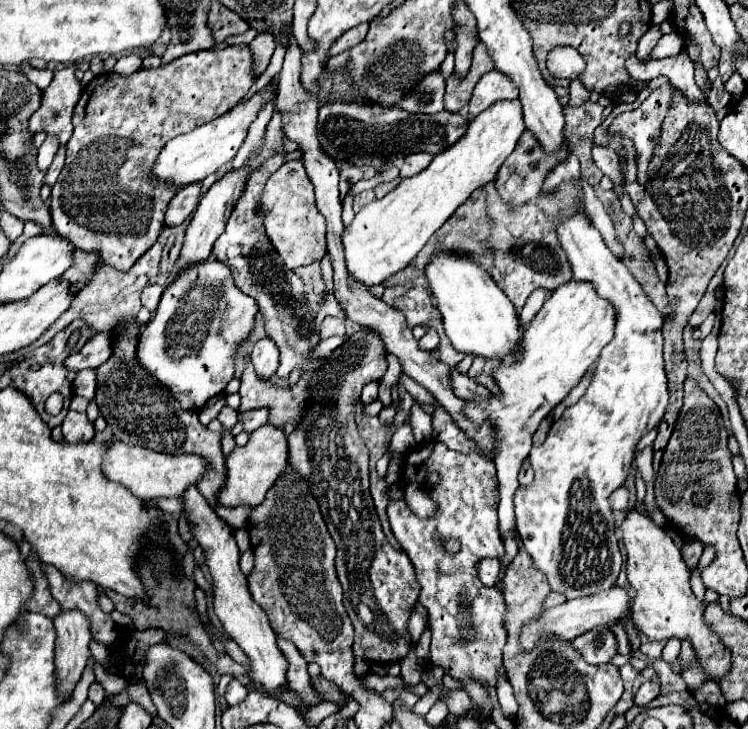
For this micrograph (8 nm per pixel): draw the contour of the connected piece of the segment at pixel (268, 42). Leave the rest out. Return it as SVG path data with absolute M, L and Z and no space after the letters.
M261 32L257 34L257 38L249 44L249 48L253 50L253 58L257 58L257 78L265 72L265 68L269 66L269 60L273 56L275 50L275 36L273 32Z

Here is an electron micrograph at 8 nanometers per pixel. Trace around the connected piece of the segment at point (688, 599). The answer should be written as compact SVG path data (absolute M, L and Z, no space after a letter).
M631 510L621 526L623 542L627 548L627 578L631 588L635 590L631 618L641 634L649 640L689 640L695 652L695 660L703 668L705 676L713 682L721 682L721 678L729 672L731 654L723 646L721 638L709 630L703 612L705 604L695 598L689 586L689 568L685 566L681 552L673 544L673 540L659 528L649 516Z

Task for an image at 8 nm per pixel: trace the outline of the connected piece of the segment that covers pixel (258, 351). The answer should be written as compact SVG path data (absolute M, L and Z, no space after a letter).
M271 338L257 340L253 346L253 352L251 352L251 362L255 366L255 372L261 378L271 378L279 366L277 344Z

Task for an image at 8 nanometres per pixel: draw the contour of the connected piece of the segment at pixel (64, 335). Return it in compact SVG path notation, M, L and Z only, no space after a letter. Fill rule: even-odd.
M75 320L69 328L65 328L65 330L59 332L57 336L53 336L45 346L41 346L41 354L37 354L35 358L23 360L23 362L15 364L13 368L9 368L11 386L13 386L15 390L23 392L23 394L31 400L31 404L35 406L35 410L39 412L39 416L49 424L49 428L55 428L55 426L59 426L59 424L63 422L63 418L65 418L65 414L67 414L67 410L69 410L71 398L73 398L73 390L71 390L71 384L69 384L69 380L67 380L67 368L63 366L63 360L65 360L69 354L79 352L81 346L91 338L91 334L93 334L93 332L91 332L81 320ZM75 330L81 332L81 334L79 334L79 340L75 342L75 346L67 346L67 342L69 342L69 338L71 338L71 334L73 334ZM31 366L37 366L37 370L31 370ZM51 392L59 392L59 394L63 394L63 398L65 398L65 404L63 404L63 410L61 410L59 416L49 416L49 414L45 412L45 408L43 408L43 404L45 404L45 400L49 398Z

